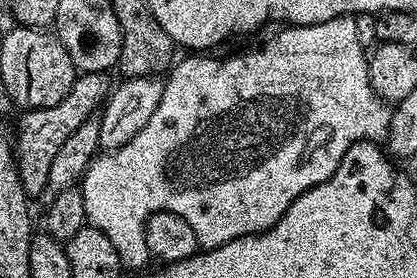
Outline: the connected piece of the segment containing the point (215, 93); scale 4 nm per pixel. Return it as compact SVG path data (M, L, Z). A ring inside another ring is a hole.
M348 16L325 20L321 24L312 26L288 25L280 29L283 30L280 34L273 35L264 46L259 46L248 54L235 54L224 62L219 58L207 58L211 56L180 57L166 75L161 104L157 104L157 112L149 116L149 124L145 124L145 128L141 128L141 132L137 132L137 136L133 136L133 140L126 142L120 150L100 153L83 175L81 189L88 223L105 232L109 240L113 240L113 248L117 248L119 257L123 260L127 260L127 257L141 246L140 231L131 230L131 226L136 228L146 226L147 218L154 214L175 214L181 220L185 220L185 224L189 224L189 228L193 228L193 232L198 236L199 245L204 251L217 248L234 238L260 234L273 224L277 224L277 220L285 216L289 204L293 204L297 196L329 180L333 172L337 172L349 147L358 142L382 143L386 139L387 129L391 127L392 107L384 102L371 86L367 71L369 58L366 53L363 55L363 42L359 39L359 30L355 27L355 22L354 17Z

